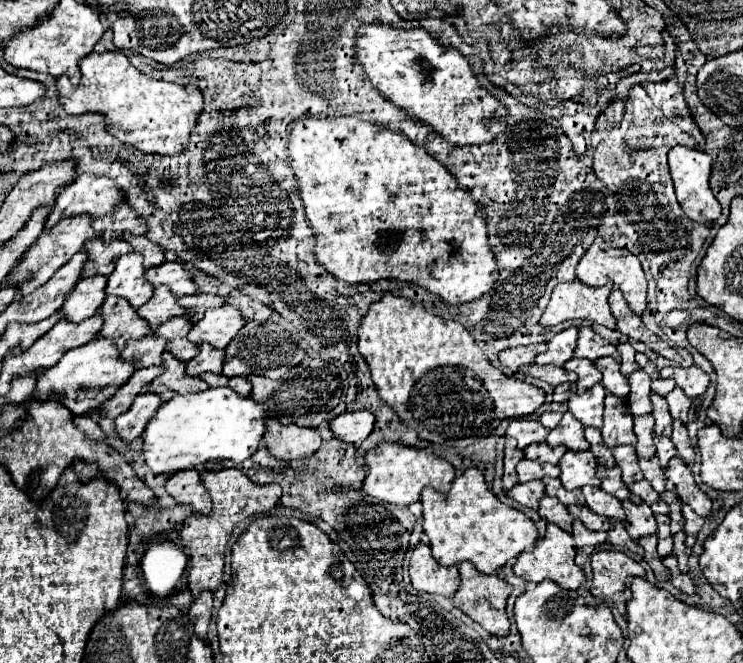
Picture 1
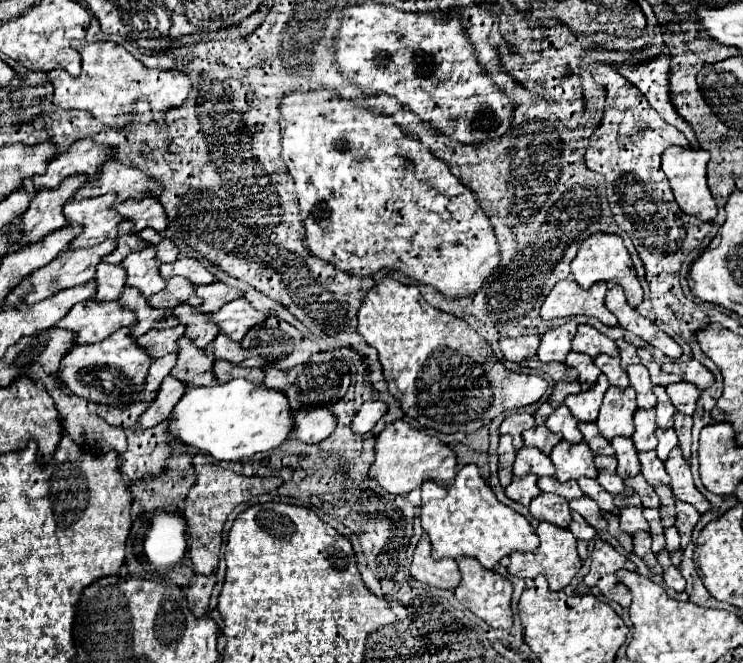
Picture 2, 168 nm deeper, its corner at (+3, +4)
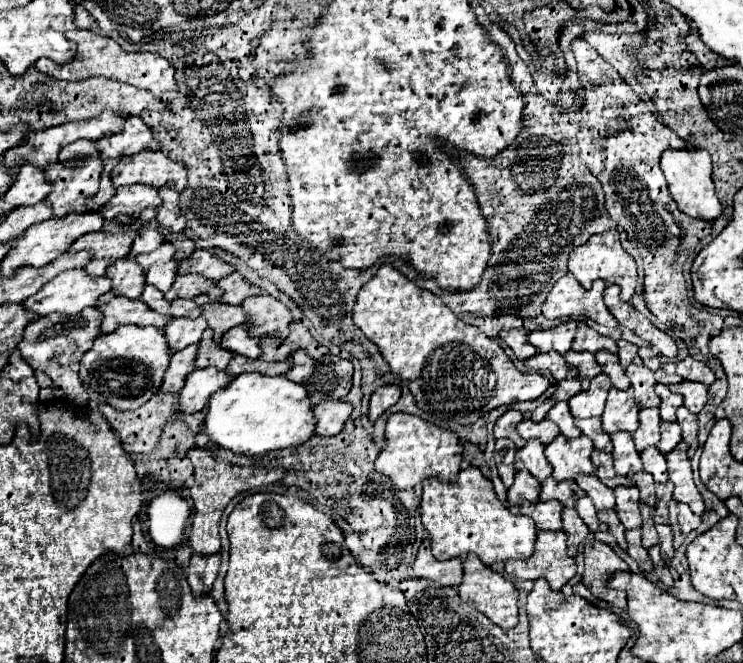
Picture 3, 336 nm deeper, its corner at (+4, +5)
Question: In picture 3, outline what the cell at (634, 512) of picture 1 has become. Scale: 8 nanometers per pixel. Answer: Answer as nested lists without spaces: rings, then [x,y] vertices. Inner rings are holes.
[[[618,486],[616,494],[616,514],[626,528],[640,528],[640,494],[636,486]]]

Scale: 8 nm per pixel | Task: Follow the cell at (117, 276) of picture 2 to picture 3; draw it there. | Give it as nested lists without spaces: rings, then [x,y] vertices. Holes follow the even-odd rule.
[[[122,258],[122,260],[114,262],[106,274],[112,280],[112,292],[118,296],[140,298],[140,294],[146,286],[144,270],[138,266],[138,262],[134,258]]]

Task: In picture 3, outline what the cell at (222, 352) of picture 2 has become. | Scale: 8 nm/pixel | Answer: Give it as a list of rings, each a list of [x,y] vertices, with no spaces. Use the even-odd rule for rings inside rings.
[[[242,324],[242,326],[234,326],[230,328],[224,338],[222,338],[222,346],[232,350],[234,354],[242,354],[242,356],[248,356],[252,360],[256,360],[260,356],[260,338],[254,338],[250,336],[250,326]]]

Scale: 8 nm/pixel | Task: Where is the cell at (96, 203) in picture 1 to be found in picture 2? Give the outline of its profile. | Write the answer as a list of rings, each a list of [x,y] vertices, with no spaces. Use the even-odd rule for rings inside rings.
[[[105,161],[101,165],[99,179],[89,179],[73,195],[71,201],[83,201],[83,199],[97,197],[97,195],[103,195],[103,193],[109,193],[109,191],[115,191],[119,201],[125,201],[125,199],[131,199],[131,197],[143,199],[147,195],[159,195],[161,187],[135,167]]]

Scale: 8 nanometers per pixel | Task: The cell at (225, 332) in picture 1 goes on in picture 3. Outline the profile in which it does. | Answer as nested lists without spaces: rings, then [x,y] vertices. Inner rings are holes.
[[[250,296],[242,302],[242,308],[248,312],[250,334],[254,336],[282,336],[290,334],[292,314],[290,310],[272,296]]]

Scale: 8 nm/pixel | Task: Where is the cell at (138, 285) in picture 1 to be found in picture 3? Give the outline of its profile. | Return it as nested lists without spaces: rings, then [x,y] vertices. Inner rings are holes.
[[[164,242],[154,252],[136,256],[136,262],[146,272],[146,282],[162,292],[168,292],[174,278],[178,276],[178,260],[174,260],[174,254],[176,254],[174,244]]]

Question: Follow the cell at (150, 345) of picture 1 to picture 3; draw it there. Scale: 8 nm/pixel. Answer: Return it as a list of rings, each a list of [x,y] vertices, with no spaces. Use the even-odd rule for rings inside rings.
[[[172,318],[168,326],[164,326],[166,340],[172,352],[178,352],[190,344],[198,344],[202,340],[202,332],[208,328],[208,322],[200,318]]]

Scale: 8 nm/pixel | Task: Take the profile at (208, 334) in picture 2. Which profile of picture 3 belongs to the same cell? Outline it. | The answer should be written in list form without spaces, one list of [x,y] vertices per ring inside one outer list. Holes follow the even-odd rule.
[[[196,298],[202,308],[204,308],[204,318],[208,320],[208,326],[214,330],[214,342],[218,344],[222,340],[222,334],[226,334],[226,330],[240,326],[248,320],[248,314],[242,310],[242,306],[230,306],[230,304],[222,304],[222,302],[210,302],[206,298]]]

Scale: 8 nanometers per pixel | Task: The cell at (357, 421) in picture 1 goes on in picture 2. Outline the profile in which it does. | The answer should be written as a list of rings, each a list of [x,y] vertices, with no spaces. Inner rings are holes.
[[[367,401],[367,403],[363,403],[361,409],[357,411],[357,415],[351,421],[353,433],[359,433],[359,435],[369,433],[375,427],[375,423],[385,415],[385,411],[387,411],[387,405],[381,403],[381,401]]]

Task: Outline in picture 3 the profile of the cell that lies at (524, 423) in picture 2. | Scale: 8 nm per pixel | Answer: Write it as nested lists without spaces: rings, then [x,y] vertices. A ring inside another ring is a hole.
[[[508,410],[506,414],[502,414],[498,420],[496,420],[496,426],[494,426],[494,436],[496,438],[510,438],[518,448],[522,448],[526,444],[526,440],[522,440],[516,432],[516,424],[524,418],[522,412],[518,410]]]

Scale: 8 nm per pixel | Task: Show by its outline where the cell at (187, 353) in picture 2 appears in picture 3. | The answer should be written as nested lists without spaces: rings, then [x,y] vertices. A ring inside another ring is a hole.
[[[208,328],[204,332],[204,338],[200,342],[200,350],[198,350],[198,358],[196,358],[196,368],[208,368],[208,366],[216,366],[218,370],[226,370],[230,358],[234,354],[226,348],[222,348],[220,344],[212,342],[212,330]]]

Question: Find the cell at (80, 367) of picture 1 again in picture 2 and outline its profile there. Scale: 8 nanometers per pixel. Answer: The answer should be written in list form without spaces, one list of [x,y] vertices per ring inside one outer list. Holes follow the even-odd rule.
[[[119,329],[101,343],[75,345],[59,365],[59,379],[77,395],[91,403],[105,403],[115,407],[125,407],[139,399],[143,391],[143,381],[151,357],[137,347],[135,339],[129,337],[127,329]]]

